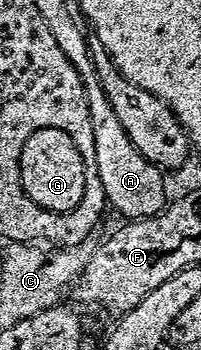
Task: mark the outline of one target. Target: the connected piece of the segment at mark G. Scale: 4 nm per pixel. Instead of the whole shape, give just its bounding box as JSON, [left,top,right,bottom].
[19,129,85,213]

